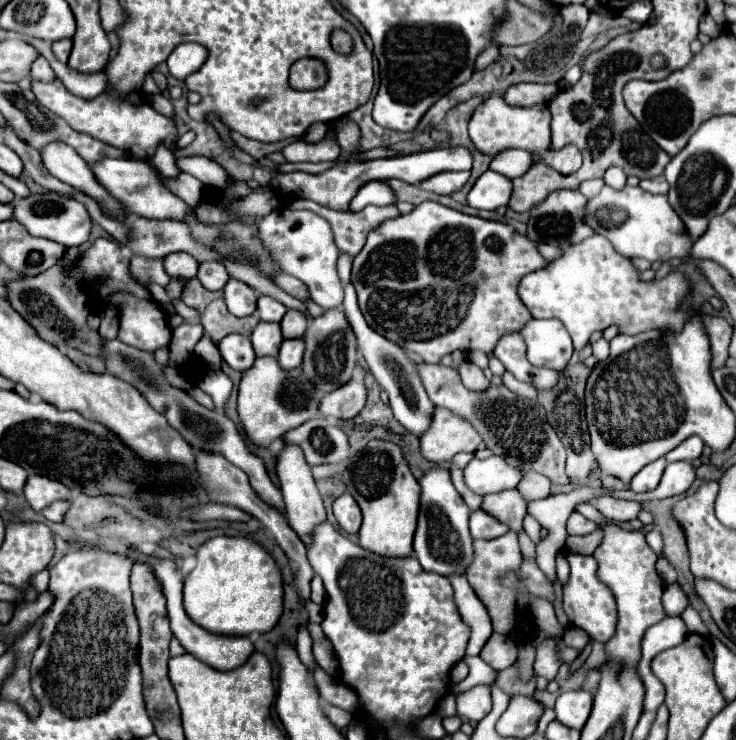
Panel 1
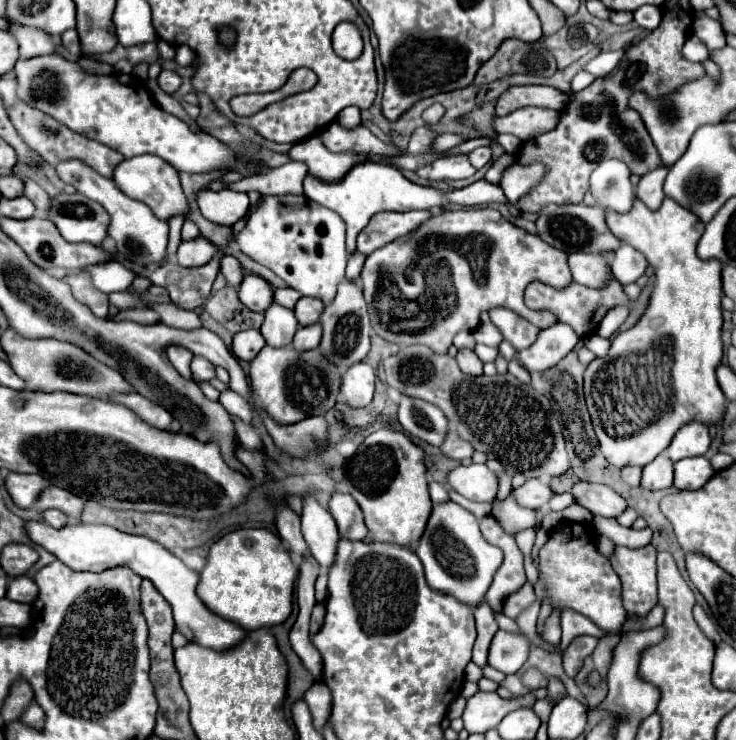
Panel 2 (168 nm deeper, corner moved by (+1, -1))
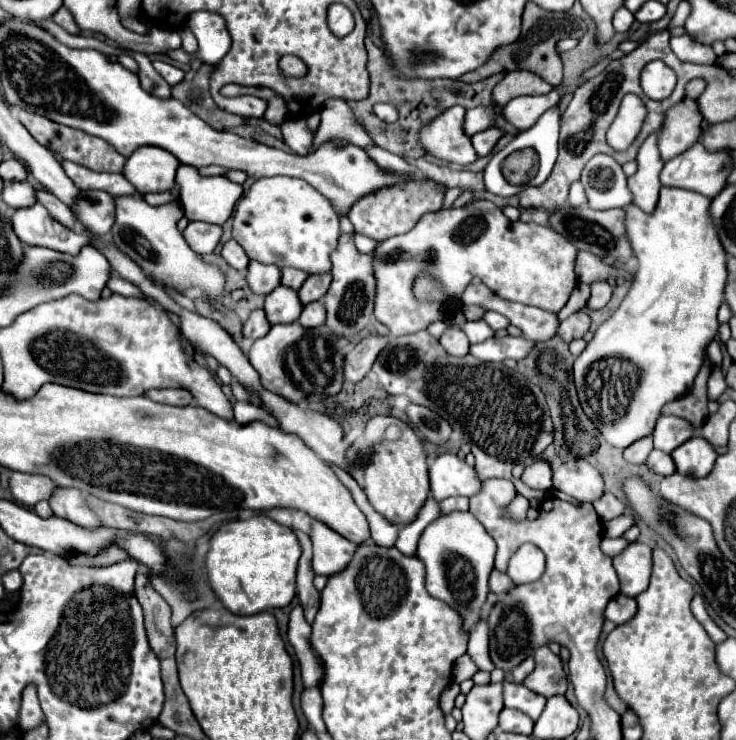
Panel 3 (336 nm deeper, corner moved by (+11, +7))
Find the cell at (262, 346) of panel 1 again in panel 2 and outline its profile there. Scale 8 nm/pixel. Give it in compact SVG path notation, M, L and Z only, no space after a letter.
M271 304L271 308L267 308L265 312L261 334L265 336L267 344L279 348L293 342L297 328L299 328L299 322L295 318L295 310L283 308L279 304Z

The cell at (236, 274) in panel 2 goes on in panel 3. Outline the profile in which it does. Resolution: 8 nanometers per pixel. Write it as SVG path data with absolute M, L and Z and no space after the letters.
M229 240L229 242L223 246L221 256L225 258L225 262L227 262L231 268L235 268L235 270L239 270L239 272L245 272L245 270L247 270L249 258L247 258L245 250L243 250L235 240Z

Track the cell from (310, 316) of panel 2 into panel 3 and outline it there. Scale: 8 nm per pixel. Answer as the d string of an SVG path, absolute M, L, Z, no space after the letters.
M321 274L321 276L309 276L303 282L303 288L299 290L299 300L301 304L309 304L309 302L317 302L325 296L327 288L331 284L331 274Z

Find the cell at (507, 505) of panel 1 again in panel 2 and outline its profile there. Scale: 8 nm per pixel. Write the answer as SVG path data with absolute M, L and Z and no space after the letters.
M531 478L523 486L515 488L513 494L521 506L535 510L535 508L543 508L551 500L553 490L545 482L541 482L539 478Z

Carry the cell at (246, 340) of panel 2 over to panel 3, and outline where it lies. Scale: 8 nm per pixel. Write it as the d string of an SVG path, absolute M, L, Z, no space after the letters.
M253 310L251 316L247 318L247 322L243 322L243 336L257 340L263 338L269 332L269 322L265 320L265 312L263 310Z

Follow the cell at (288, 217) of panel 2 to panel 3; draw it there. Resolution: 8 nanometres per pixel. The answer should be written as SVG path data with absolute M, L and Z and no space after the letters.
M273 176L253 182L249 192L237 202L233 212L233 240L237 240L251 260L277 264L277 268L297 268L305 274L331 272L329 254L337 248L339 216L331 202L305 180Z

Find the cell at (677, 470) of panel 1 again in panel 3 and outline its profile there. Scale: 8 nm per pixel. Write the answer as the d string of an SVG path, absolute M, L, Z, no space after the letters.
M695 436L687 440L685 444L681 444L679 448L675 448L671 452L671 458L679 474L703 478L713 468L717 454L715 454L715 448L707 440L703 440L701 436Z

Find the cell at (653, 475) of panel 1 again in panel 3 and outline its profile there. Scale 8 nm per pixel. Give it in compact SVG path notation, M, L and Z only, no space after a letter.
M653 450L653 452L649 454L649 458L647 458L645 464L647 464L647 468L649 468L651 472L655 472L655 474L659 474L659 476L669 476L669 474L675 472L675 464L673 464L671 456L665 454L665 452L661 452L661 450Z

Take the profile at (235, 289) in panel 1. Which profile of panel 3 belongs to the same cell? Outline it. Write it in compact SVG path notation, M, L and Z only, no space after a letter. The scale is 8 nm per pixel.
M251 260L249 268L247 268L245 282L249 284L249 288L253 288L253 292L269 294L269 292L273 292L273 288L279 286L281 270L277 266L273 266L273 264L267 266L267 264Z

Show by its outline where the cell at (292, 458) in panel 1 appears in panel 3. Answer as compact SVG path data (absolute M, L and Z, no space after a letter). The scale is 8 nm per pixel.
M313 520L309 536L313 542L313 570L323 576L331 576L345 568L357 548L357 544L341 538L331 528L325 528L319 520Z

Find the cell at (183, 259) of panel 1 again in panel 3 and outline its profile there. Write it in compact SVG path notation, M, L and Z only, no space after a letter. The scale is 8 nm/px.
M189 222L189 226L183 230L185 242L197 252L199 256L211 254L221 238L221 226L207 224L207 222Z

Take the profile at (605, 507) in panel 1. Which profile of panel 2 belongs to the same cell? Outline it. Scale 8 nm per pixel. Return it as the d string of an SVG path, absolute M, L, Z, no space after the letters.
M575 484L571 494L583 508L607 518L617 518L627 508L627 502L605 484Z

